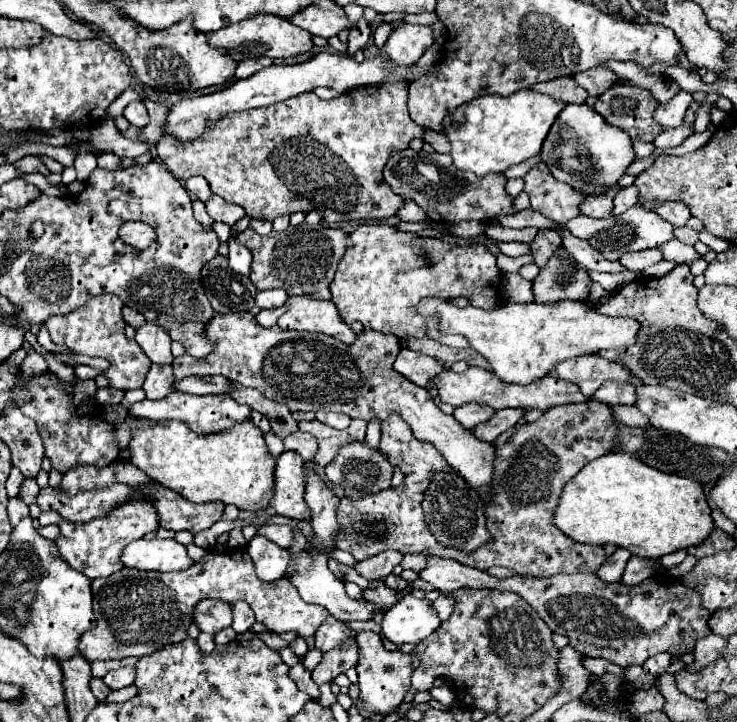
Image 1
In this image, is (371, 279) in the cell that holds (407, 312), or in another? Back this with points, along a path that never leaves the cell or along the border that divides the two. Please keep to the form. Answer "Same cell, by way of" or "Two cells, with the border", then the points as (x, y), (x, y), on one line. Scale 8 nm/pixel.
Same cell, by way of (388, 302)

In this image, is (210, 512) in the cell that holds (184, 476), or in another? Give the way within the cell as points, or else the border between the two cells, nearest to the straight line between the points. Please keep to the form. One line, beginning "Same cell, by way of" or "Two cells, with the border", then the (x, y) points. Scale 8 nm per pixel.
Two cells, with the border (153, 481), (176, 491), (179, 495), (193, 503), (219, 502), (224, 506)

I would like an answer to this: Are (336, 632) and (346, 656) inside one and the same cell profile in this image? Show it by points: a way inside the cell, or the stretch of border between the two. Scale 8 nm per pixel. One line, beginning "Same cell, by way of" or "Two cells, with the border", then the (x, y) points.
Two cells, with the border (324, 654), (327, 651), (336, 648), (336, 646), (341, 646), (341, 643), (343, 643), (343, 641), (348, 636), (356, 636)

